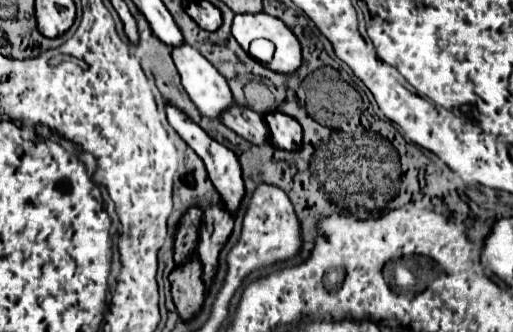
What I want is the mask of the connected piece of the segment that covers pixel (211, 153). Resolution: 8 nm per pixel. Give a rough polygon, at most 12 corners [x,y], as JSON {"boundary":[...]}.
{"boundary":[[167,104],[175,132],[201,156],[235,216],[245,182],[237,156]]}

